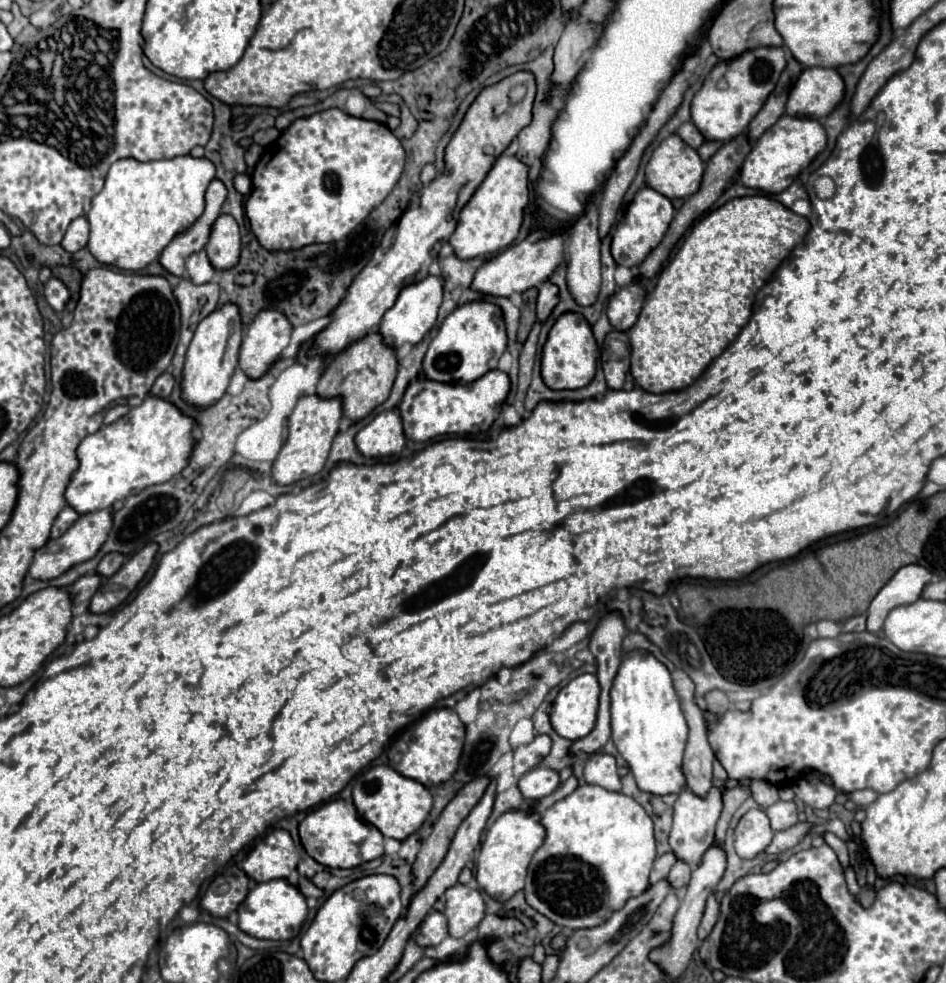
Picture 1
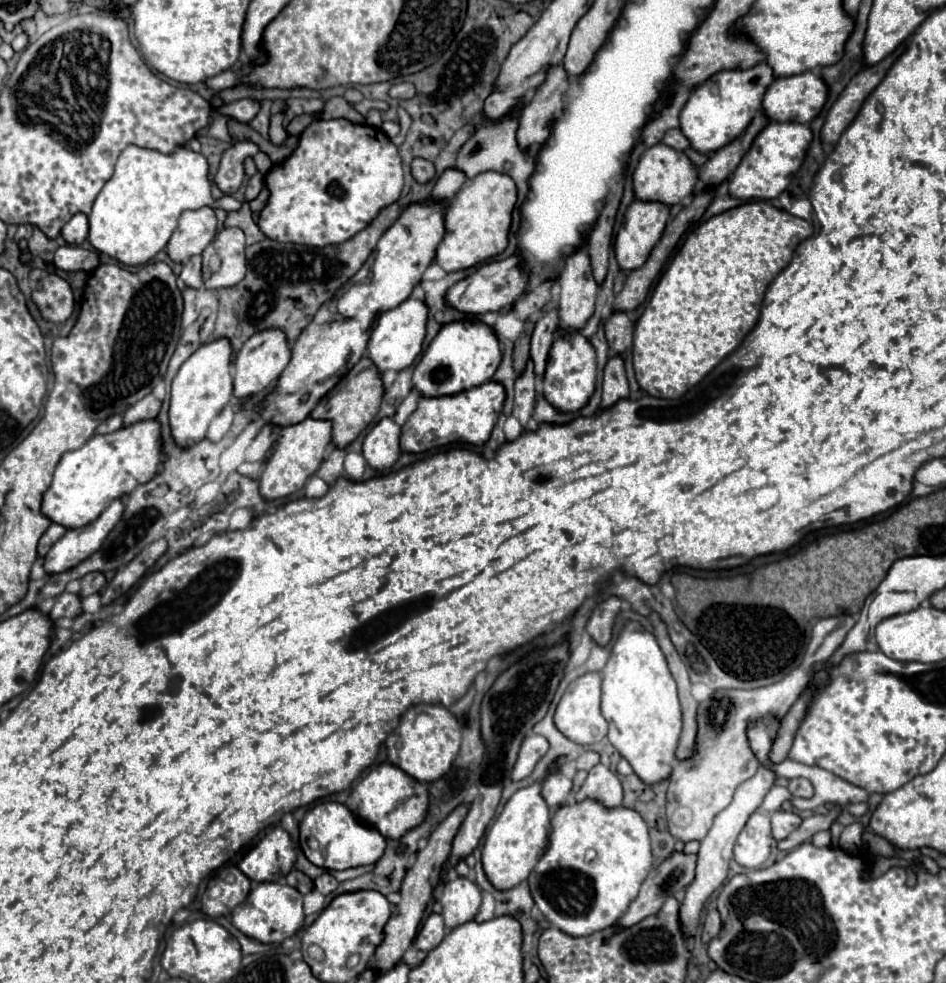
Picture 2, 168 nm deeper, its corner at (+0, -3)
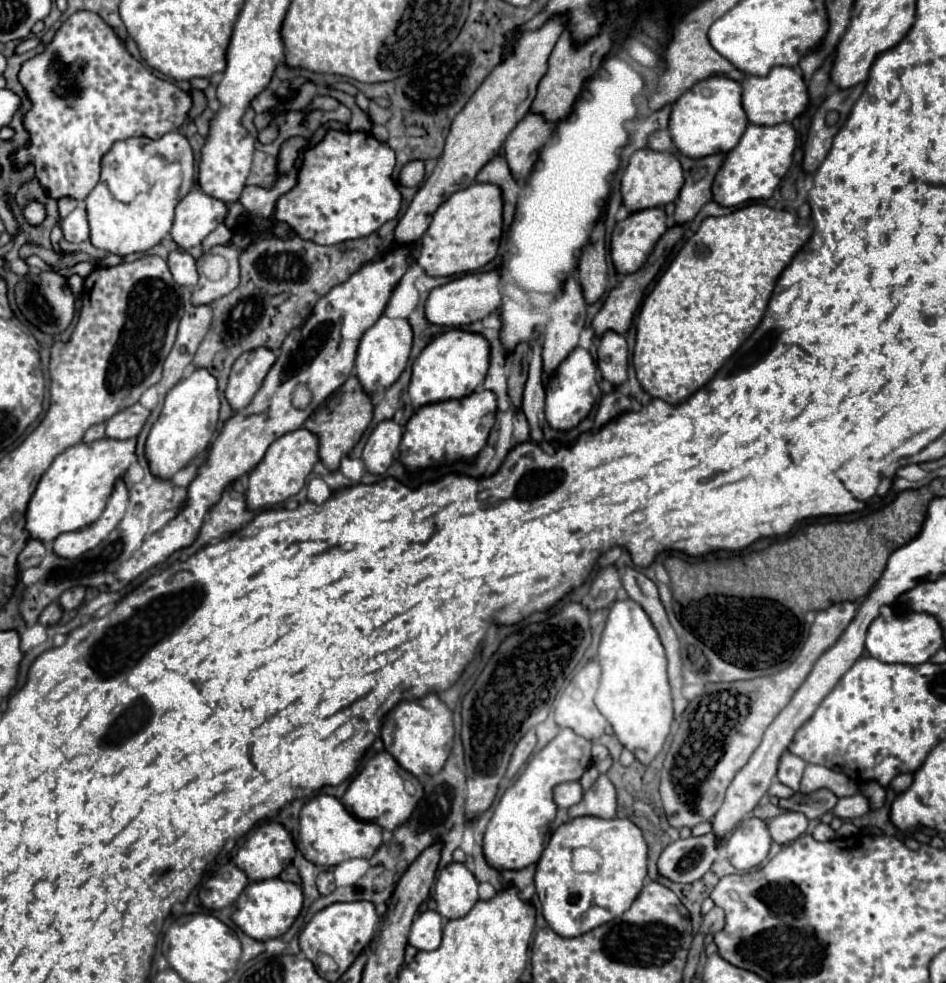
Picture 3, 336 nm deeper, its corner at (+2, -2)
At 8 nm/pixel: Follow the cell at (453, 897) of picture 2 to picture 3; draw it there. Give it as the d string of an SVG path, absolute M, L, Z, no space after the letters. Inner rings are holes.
M451 862L445 866L435 884L435 902L443 918L455 920L463 918L471 906L479 900L477 878L461 862Z

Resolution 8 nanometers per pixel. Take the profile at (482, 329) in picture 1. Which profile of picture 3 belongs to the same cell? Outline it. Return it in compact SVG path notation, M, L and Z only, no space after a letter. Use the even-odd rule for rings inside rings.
M447 330L435 338L435 342L429 342L423 352L413 362L413 376L409 382L409 396L415 408L421 408L425 404L445 402L453 398L469 396L471 392L479 390L489 368L489 342L471 332L463 330Z

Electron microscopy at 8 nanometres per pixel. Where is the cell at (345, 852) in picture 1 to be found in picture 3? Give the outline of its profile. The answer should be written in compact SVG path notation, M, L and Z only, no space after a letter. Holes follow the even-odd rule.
M319 794L311 798L299 814L298 851L313 864L333 868L335 864L349 860L349 858L365 858L369 860L371 854L381 844L381 828L375 822L363 822L349 814L345 806L329 794Z

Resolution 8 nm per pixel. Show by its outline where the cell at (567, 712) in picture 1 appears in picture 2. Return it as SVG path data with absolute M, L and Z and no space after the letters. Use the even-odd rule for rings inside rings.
M585 673L565 689L557 705L557 711L555 711L555 727L567 739L579 745L597 743L607 735L607 721L601 715L601 677L599 673Z

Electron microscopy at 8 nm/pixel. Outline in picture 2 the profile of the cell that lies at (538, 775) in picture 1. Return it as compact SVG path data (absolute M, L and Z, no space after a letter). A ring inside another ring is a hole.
M561 773L547 775L547 779L543 781L543 787L541 787L541 797L545 799L545 803L549 807L559 807L559 805L567 803L569 795L571 795L571 779L567 779Z

